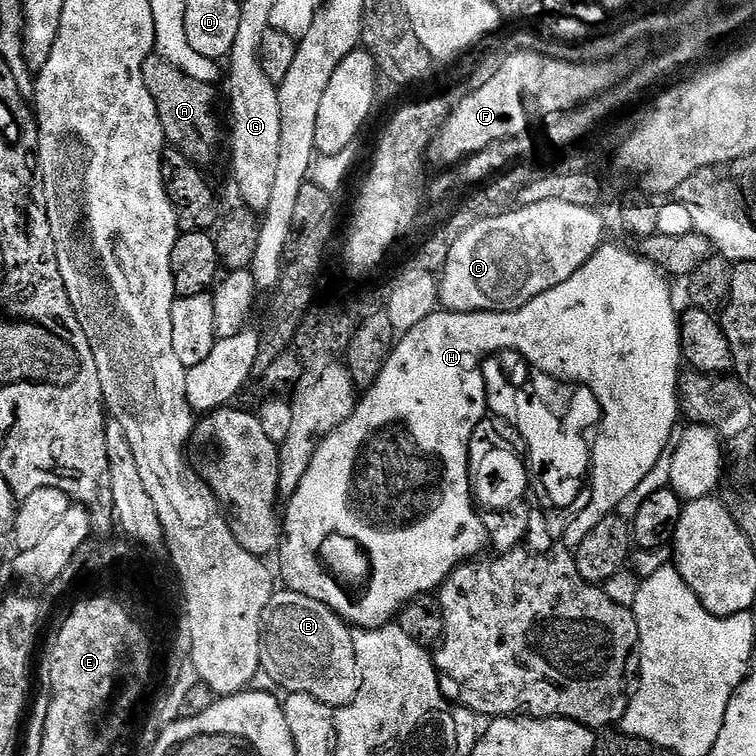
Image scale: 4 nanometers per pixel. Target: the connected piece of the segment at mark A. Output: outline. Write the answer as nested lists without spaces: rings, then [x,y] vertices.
[[[159,54],[146,58],[142,66],[142,78],[146,82],[146,90],[150,90],[156,103],[165,141],[175,151],[182,152],[189,158],[200,156],[201,165],[210,163],[216,156],[216,143],[220,140],[220,128],[216,125],[215,118],[212,117],[213,85],[190,78]]]

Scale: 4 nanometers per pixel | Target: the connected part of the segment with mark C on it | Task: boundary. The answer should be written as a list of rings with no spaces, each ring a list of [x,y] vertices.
[[[538,202],[534,206],[516,206],[498,217],[476,220],[468,230],[461,234],[458,242],[454,243],[453,249],[450,250],[449,260],[445,263],[443,271],[439,273],[439,307],[449,312],[513,312],[522,306],[526,306],[526,302],[538,298],[538,294],[566,282],[566,278],[570,278],[570,274],[579,270],[596,253],[597,248],[605,243],[604,220],[598,213],[596,208],[570,206],[570,202]]]

